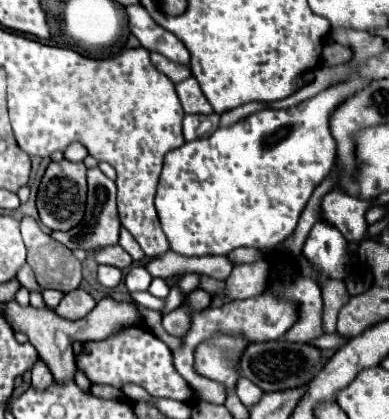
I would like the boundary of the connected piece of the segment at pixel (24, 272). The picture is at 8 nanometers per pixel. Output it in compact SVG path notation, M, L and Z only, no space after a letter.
M24 263L20 269L18 269L18 273L16 273L16 279L20 281L20 285L24 285L28 291L32 289L32 287L36 287L38 291L42 291L40 289L40 285L36 283L36 279L34 279L34 273L32 273L32 269L30 269L30 265L28 263Z

